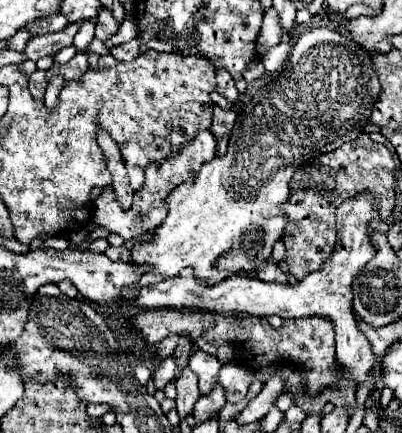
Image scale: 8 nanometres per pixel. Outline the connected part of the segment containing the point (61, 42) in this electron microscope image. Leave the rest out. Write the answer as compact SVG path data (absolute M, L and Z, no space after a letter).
M70 22L62 32L54 32L54 34L46 34L46 36L34 36L24 54L30 58L30 60L38 60L42 56L52 56L56 54L58 50L62 50L64 46L70 46L74 42L74 34L80 30L82 22Z

